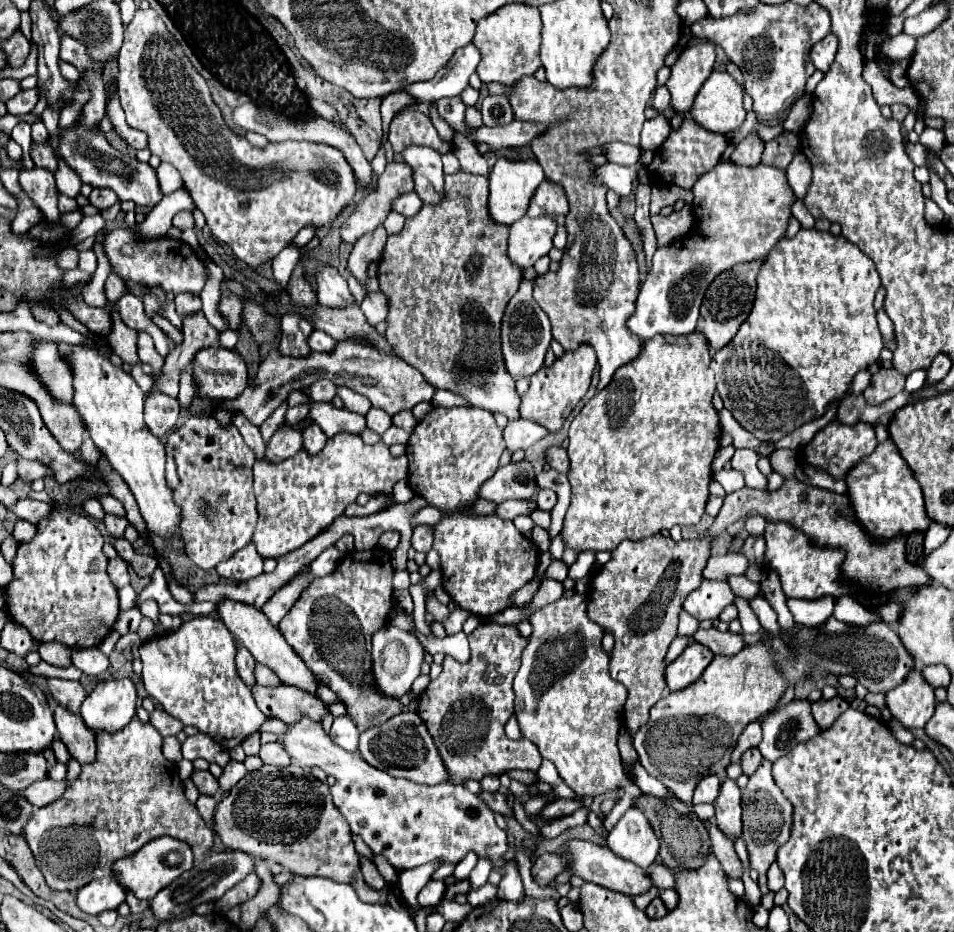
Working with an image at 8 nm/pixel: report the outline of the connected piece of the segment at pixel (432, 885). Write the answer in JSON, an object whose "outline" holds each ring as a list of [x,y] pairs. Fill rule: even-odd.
{"outline":[[[442,880],[428,882],[418,894],[418,904],[426,906],[426,908],[434,908],[440,904],[442,896],[444,896],[444,882]]]}

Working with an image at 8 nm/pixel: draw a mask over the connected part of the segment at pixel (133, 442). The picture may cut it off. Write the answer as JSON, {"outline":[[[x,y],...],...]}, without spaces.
{"outline":[[[60,340],[56,344],[60,358],[68,362],[72,370],[74,406],[84,414],[84,422],[88,422],[88,432],[94,444],[132,490],[148,530],[166,538],[178,534],[180,508],[174,506],[172,490],[168,490],[164,482],[164,446],[144,424],[144,392],[130,372],[114,366],[110,358],[96,350],[96,346],[72,346]]]}

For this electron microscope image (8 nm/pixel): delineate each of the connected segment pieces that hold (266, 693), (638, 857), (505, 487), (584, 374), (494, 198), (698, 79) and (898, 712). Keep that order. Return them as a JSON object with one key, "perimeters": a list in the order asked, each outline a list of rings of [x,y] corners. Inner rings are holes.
{"perimeters":[[[[256,684],[250,690],[260,712],[282,722],[296,722],[296,714],[310,714],[310,718],[320,722],[320,714],[328,714],[328,706],[320,698],[308,698],[308,694],[292,690],[292,686],[266,688]]],[[[630,808],[608,834],[608,848],[616,856],[644,868],[656,860],[658,846],[660,842],[654,830],[648,826],[648,820],[638,808]]],[[[522,460],[518,464],[510,462],[506,466],[500,466],[498,472],[488,482],[484,482],[480,490],[480,498],[500,504],[506,500],[532,498],[536,492],[538,486],[536,486],[532,464]]],[[[582,346],[572,354],[566,352],[552,366],[548,368],[544,366],[540,372],[536,372],[530,378],[530,388],[526,394],[522,394],[520,416],[526,420],[534,420],[536,424],[544,426],[550,434],[556,434],[562,428],[568,414],[576,408],[576,404],[588,392],[594,368],[596,368],[596,352],[590,346]]],[[[498,158],[496,166],[492,168],[488,182],[490,182],[490,196],[488,196],[488,214],[496,224],[504,224],[504,226],[512,226],[516,220],[520,220],[526,210],[528,204],[536,192],[536,188],[540,186],[540,182],[544,180],[544,172],[542,166],[534,160],[526,160],[526,162],[512,162],[506,158]]],[[[712,42],[688,44],[682,50],[676,64],[670,68],[672,74],[666,82],[674,110],[688,114],[700,86],[714,70],[714,60],[716,60],[716,52]]],[[[912,670],[904,684],[886,694],[886,706],[906,728],[924,728],[934,714],[936,698],[920,670]]]]}

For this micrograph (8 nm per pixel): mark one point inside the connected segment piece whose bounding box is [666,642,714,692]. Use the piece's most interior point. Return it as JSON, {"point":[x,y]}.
{"point":[688,667]}

